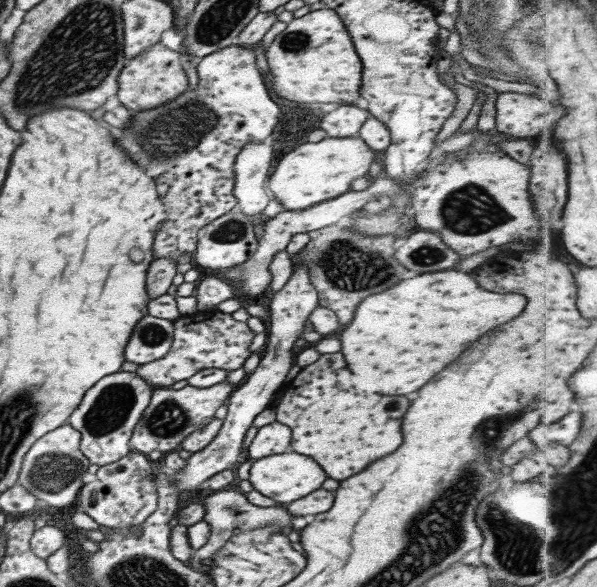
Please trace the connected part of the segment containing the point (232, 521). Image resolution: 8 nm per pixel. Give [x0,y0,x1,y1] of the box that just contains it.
[188,490,313,569]

